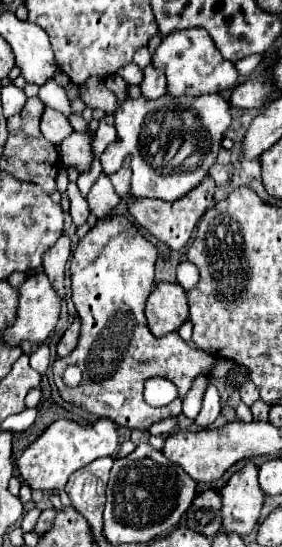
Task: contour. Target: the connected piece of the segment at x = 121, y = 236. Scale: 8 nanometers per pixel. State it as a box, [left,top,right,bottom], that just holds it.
[54,215,216,431]

